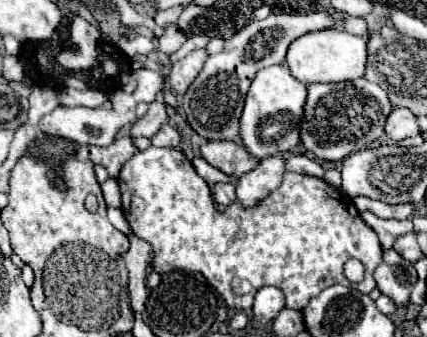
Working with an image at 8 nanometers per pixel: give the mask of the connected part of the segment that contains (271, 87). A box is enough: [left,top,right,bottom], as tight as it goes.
[240,64,306,158]

